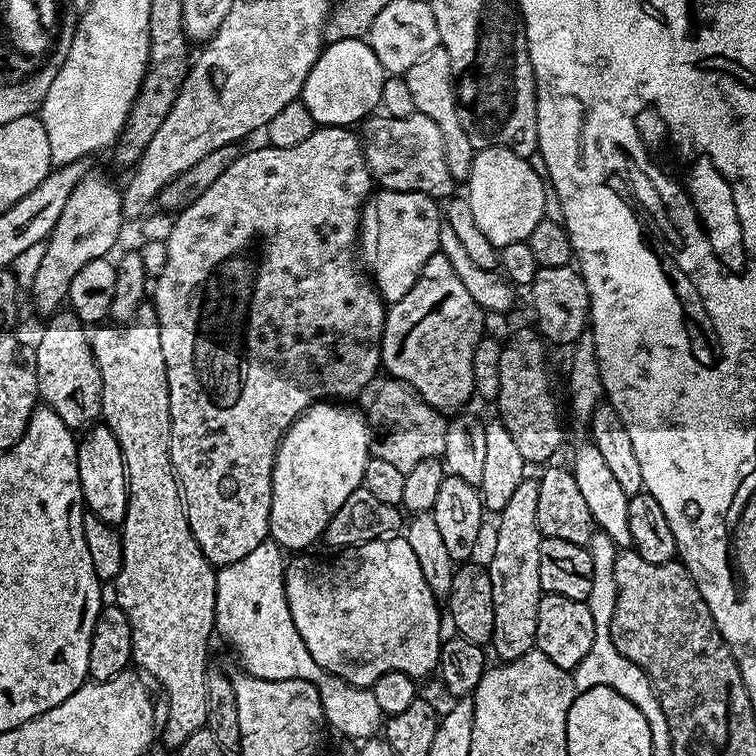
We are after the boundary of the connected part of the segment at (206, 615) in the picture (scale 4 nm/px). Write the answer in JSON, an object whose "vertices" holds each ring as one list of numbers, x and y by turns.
{"vertices":[[146,302,141,306,138,310,138,314,133,318,131,324,125,324,123,326,107,326,108,328,104,328,106,326,97,327,91,333,90,339,92,341,92,353,94,354,94,358,96,359,96,365,98,366,98,370,102,374,102,420,103,423,107,424,109,430,114,434,114,438,118,438,118,446,122,446,122,454,124,455,124,465,128,468,128,509,126,510,126,518,124,519,124,523,122,525,122,535,120,537,121,545,122,545,122,563,121,563,121,570,120,573,117,574,114,587,116,587,116,596,114,596,114,603,119,606,120,609,124,611,126,614,126,618,130,618,130,634,132,635,132,664,135,665,137,669,141,673,147,674,149,677,150,675,153,676,154,679,157,680,158,683,164,687,164,692,168,695,168,717,163,717,162,720,162,740,165,740,166,743,172,747,172,750,179,749,179,746,182,742,186,742,186,738,190,738,190,734,194,734,194,730,198,730,199,728,205,727,206,725,206,678,208,677,208,673,210,671,210,665,208,665,208,643,211,642,212,636,214,637,214,629,216,627,216,573,217,569,212,565,212,563,204,557,202,554,202,550,198,546,198,542,194,542,194,534,190,530,190,526,188,525,188,514,184,506,184,498,180,494,180,486,176,482,176,474,172,470,172,459,170,458,170,454,168,453,168,437,172,434,172,419,170,418,170,398,168,397,168,379,166,378,166,362,162,358,162,334,160,333,160,327,158,326,158,314,156,313,156,306,155,303]]}

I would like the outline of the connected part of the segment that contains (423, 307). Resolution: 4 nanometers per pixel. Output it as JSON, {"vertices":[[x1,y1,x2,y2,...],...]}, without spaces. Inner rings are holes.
{"vertices":[[442,255,431,256,422,266,422,274,414,286,410,286,410,294,397,304,387,309,384,318,384,333,380,343,380,359,383,371,391,379,413,388,428,405,445,414,455,414,465,407,468,399,473,399,474,386,474,346,478,346,481,336,485,335,484,312,470,298,466,286,462,286,462,278,454,274,454,266]]}

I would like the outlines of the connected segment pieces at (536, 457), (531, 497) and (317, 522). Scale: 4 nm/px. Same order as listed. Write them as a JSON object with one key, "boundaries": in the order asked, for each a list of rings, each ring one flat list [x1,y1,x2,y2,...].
{"boundaries":[[[517,327,503,341,502,363,498,365,498,394,494,404,500,407,498,420,510,432,510,437,514,438,524,461,532,466,544,466,559,450,564,440,564,428,560,425,560,408,556,405,552,372,548,369,549,345,539,331,529,328]],[[525,478,518,482,518,488,514,490,510,500,506,503,505,508,498,513,500,520,496,524,496,545,492,548,492,557,486,560,486,567,488,570,488,577,490,578,490,590,494,590,494,630,492,631,492,639,490,641,490,648,496,651,497,661,507,662,514,658,522,658,522,654,533,651,536,648,536,635,538,634,538,606,540,605,540,597,542,595,540,590,540,583,538,582,538,546,541,542,541,534,538,530,538,486,539,479]],[[321,402,319,404,311,404,300,417,290,426,290,430,286,430,286,434,282,438,282,442,276,451,276,461,274,462,274,470,272,471,272,501,270,502,270,522,268,523,268,535,280,545,281,549,287,550,292,554,300,554,311,546,315,540,319,541,324,535,326,526,330,526,330,518,334,518,334,514,338,514,338,510,342,510,342,502,346,502,346,498,350,498,350,494,354,494,354,490,361,487,364,482,364,467,370,458,370,424,366,419,363,411,359,412,353,405,348,402]]]}

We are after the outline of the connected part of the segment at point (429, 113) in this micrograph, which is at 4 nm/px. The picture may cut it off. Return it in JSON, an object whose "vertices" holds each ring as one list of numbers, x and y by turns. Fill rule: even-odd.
{"vertices":[[437,46,430,50,430,54,422,54,422,58,418,58,418,62,414,62,414,66,410,66,410,70,403,73,403,77,406,86,410,86,416,111,426,114,426,118,430,118,430,122,434,122,442,134,442,150,446,150,446,170,450,170,453,181,467,181,478,149,472,145,470,138,466,138,466,130,462,130,462,118,458,118,450,54]]}

